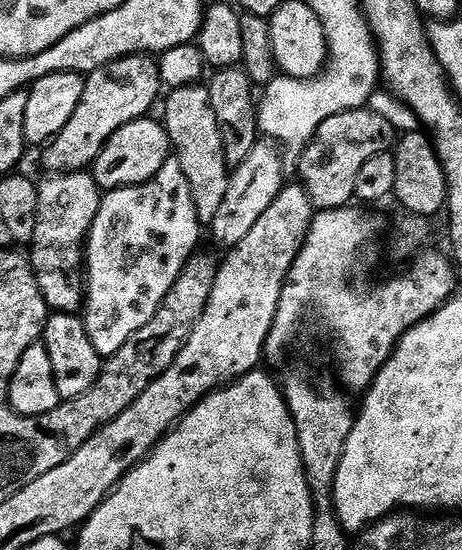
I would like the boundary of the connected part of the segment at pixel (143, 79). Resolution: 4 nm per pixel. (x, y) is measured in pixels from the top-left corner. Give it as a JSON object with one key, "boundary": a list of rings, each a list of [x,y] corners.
{"boundary":[[[140,54],[126,56],[120,60],[93,70],[83,81],[83,93],[73,118],[65,122],[65,130],[51,139],[50,144],[42,149],[43,164],[51,174],[61,172],[82,172],[90,169],[95,159],[101,154],[107,140],[134,120],[144,119],[151,107],[161,100],[161,81],[159,78],[159,61],[154,55]]]}

